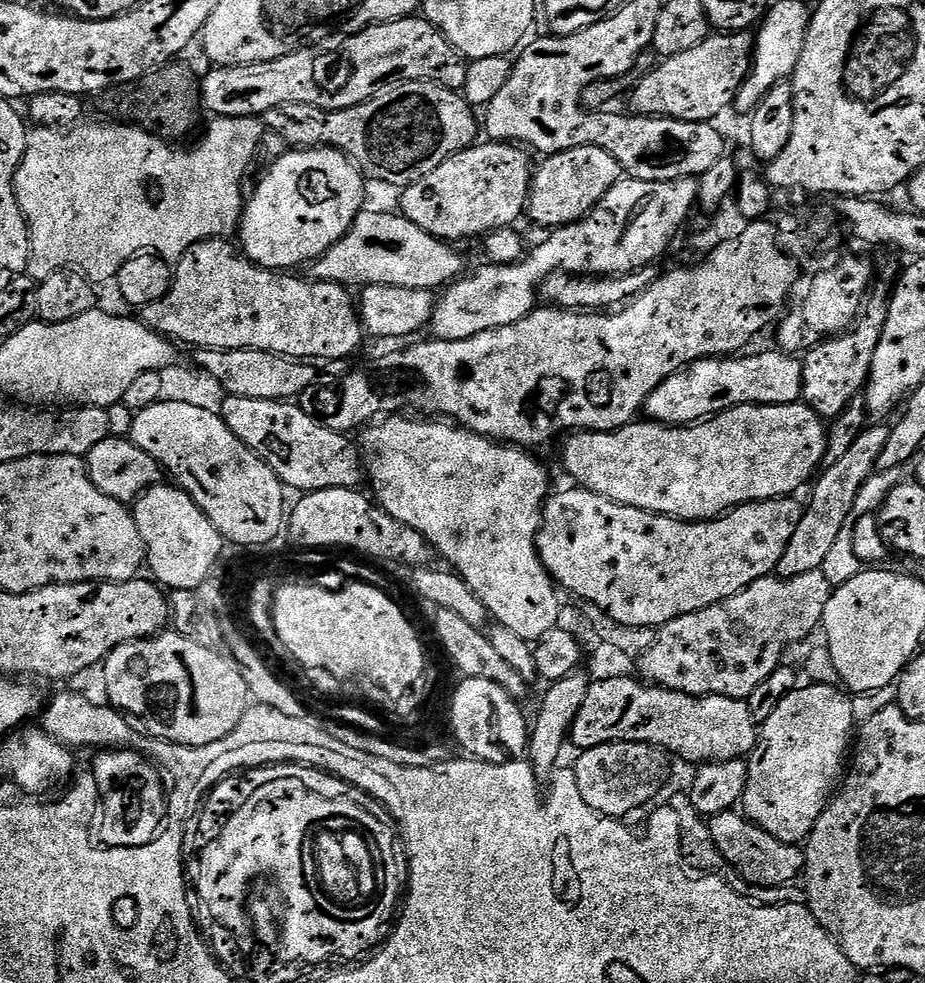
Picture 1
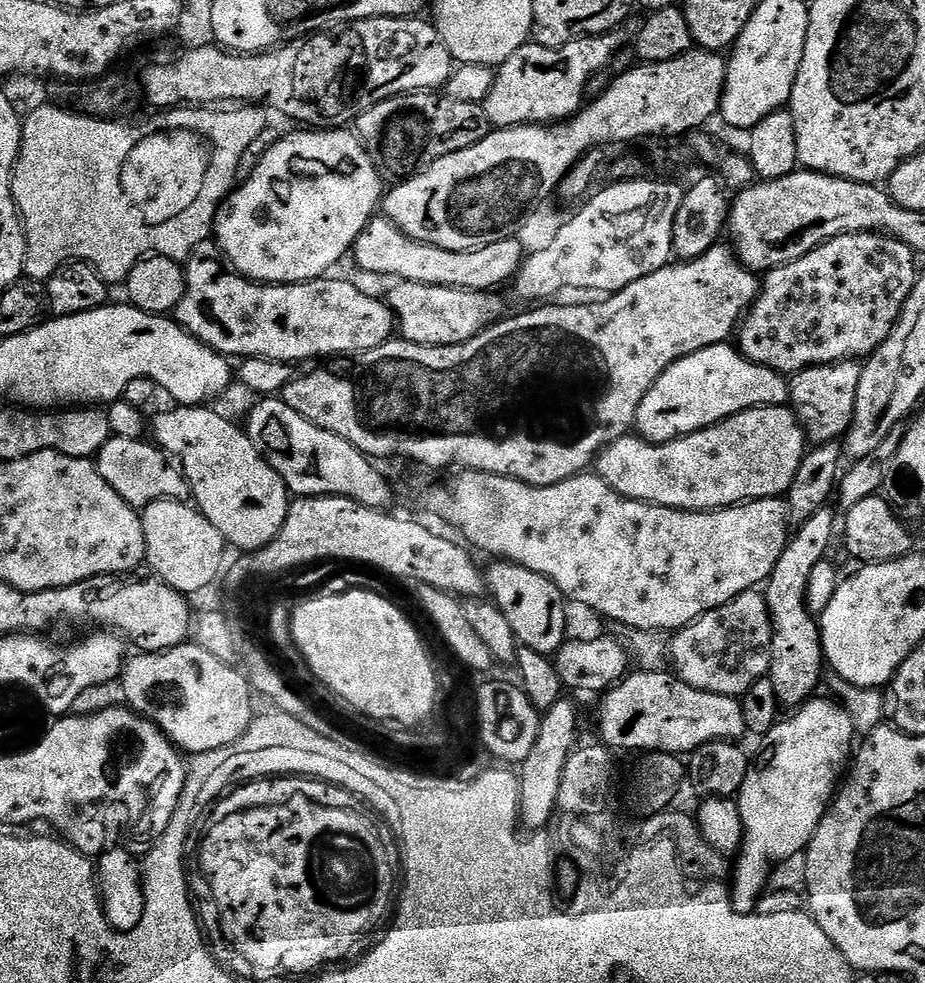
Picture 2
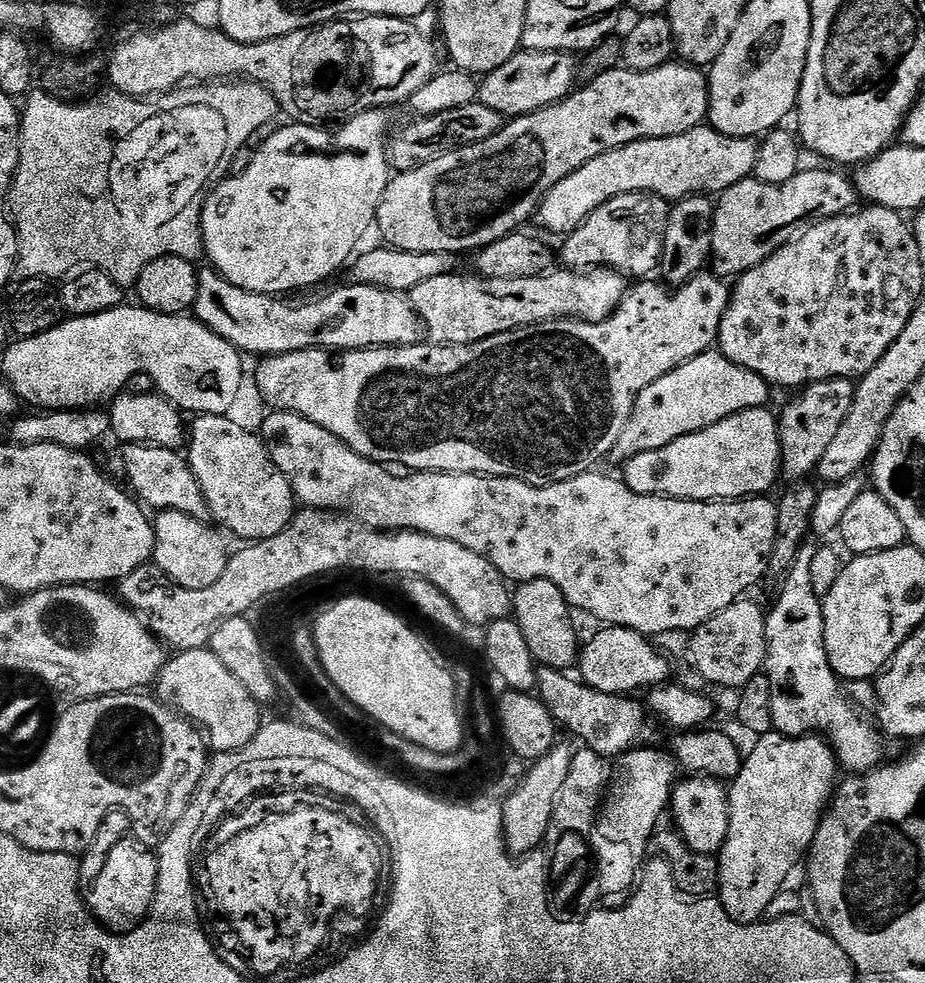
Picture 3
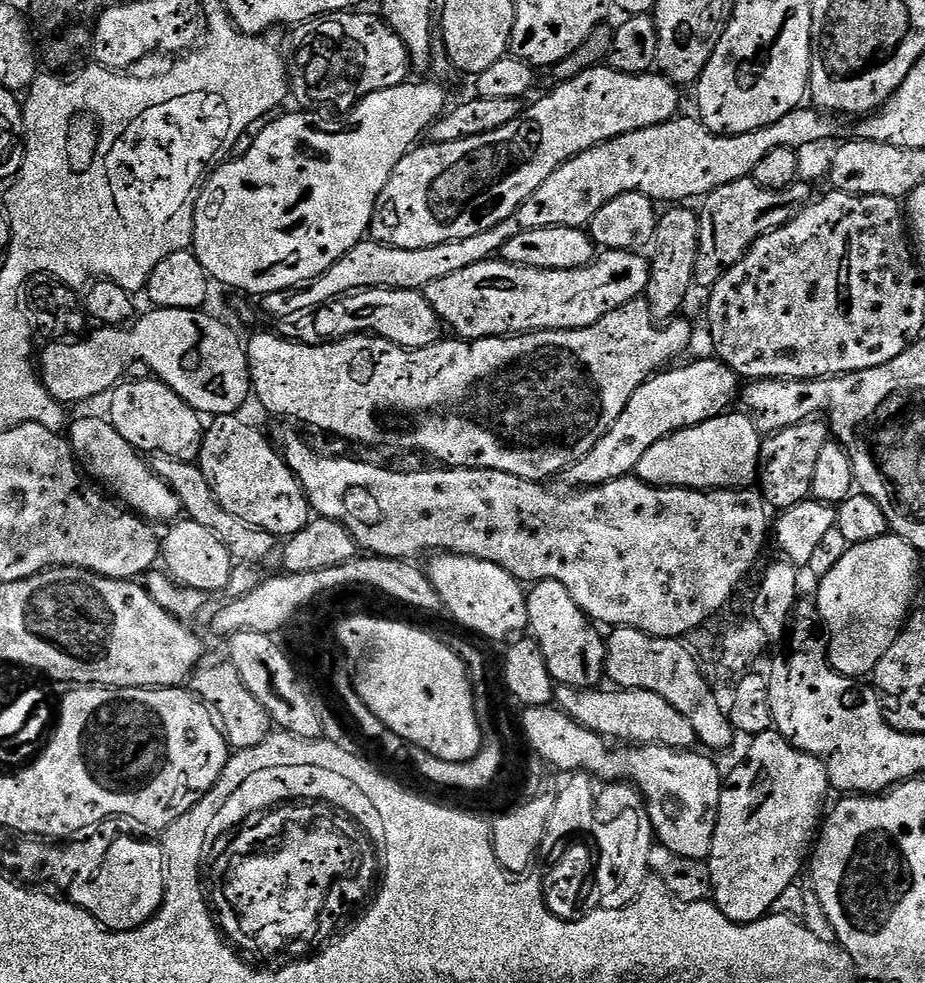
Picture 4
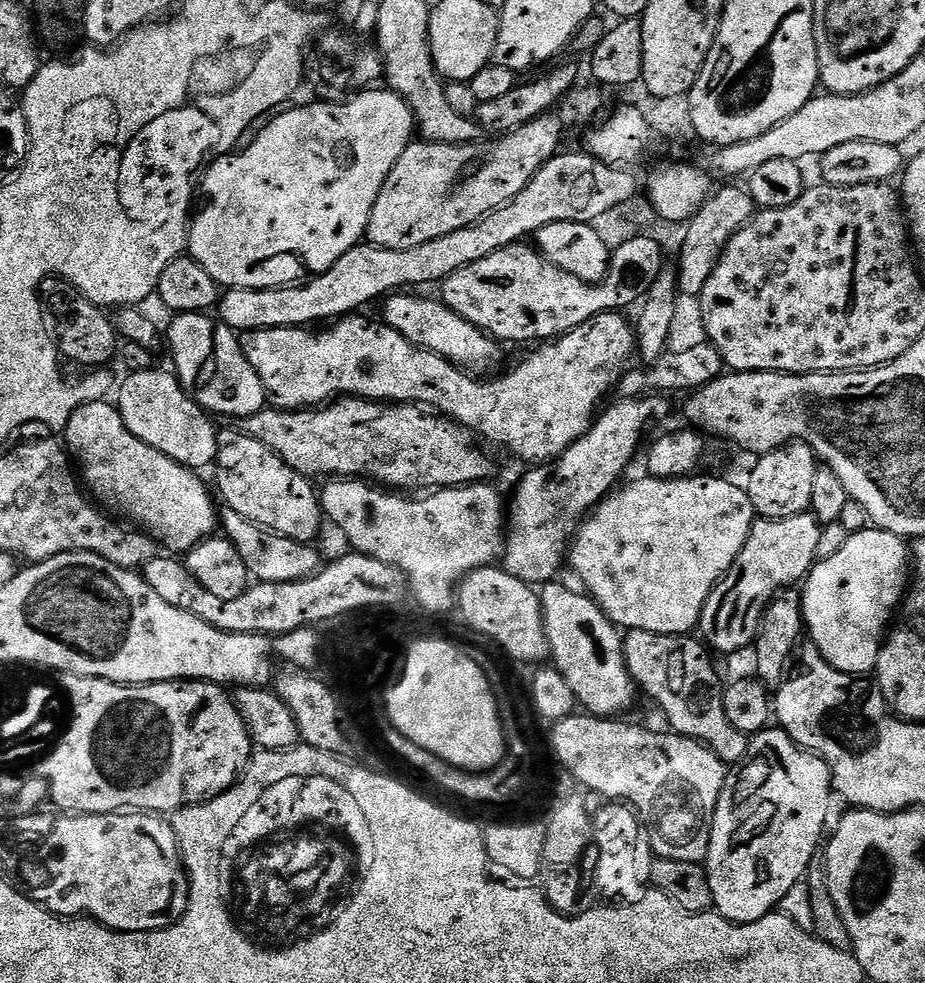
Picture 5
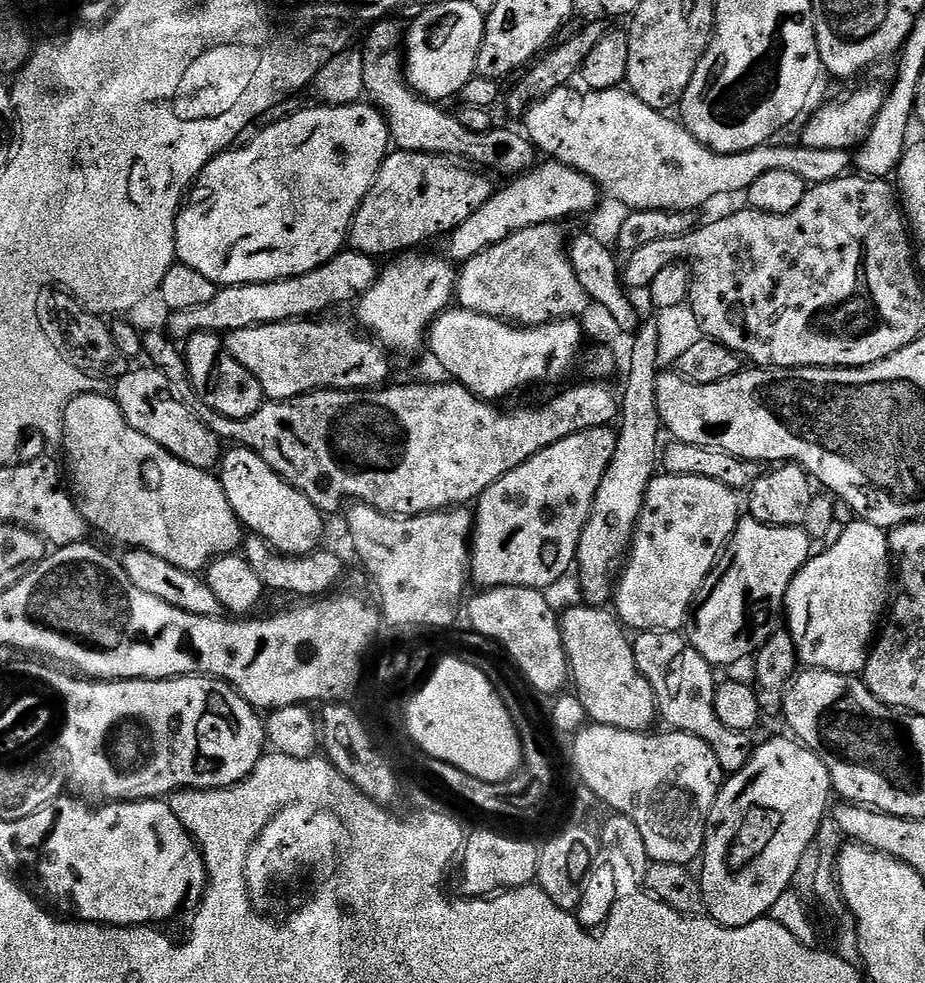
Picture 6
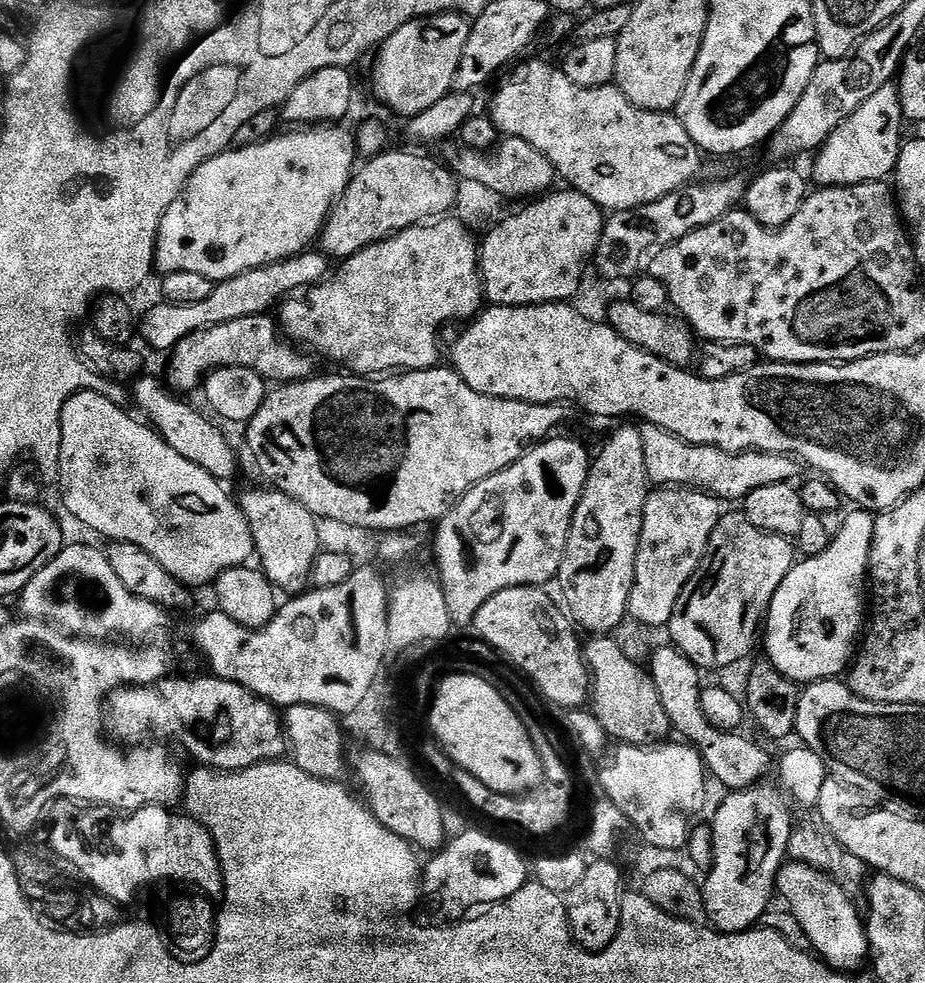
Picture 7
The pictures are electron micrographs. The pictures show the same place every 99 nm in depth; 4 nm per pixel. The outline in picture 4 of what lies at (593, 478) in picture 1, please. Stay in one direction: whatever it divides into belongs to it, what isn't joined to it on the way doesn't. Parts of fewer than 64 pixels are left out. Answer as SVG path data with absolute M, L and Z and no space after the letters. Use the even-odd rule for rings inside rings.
M729 411L722 416L715 416L698 426L690 426L654 442L638 462L635 475L639 479L653 484L655 488L699 488L715 490L717 488L735 488L744 490L757 479L760 471L760 445L762 432L757 421L743 411Z

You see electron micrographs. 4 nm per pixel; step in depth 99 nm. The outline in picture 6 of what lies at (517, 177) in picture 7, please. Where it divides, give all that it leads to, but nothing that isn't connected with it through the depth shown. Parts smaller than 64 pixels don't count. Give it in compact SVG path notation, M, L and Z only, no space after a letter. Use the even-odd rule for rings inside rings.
M385 18L375 21L369 28L372 29L368 32L368 41L362 45L364 91L367 99L379 108L388 121L388 135L399 151L451 156L469 165L479 166L489 173L497 172L500 176L508 176L504 178L521 176L536 167L538 149L523 131L515 132L512 128L493 126L488 132L474 133L459 122L456 114L447 116L440 109L443 107L439 103L418 95L408 85L404 70L406 28L403 23L400 25L396 18Z

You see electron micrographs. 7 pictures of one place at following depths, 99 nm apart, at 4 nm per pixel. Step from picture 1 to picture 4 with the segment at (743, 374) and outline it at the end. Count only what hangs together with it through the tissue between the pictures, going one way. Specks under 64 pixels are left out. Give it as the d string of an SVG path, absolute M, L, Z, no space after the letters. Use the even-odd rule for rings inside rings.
M711 359L696 360L693 364L686 365L685 368L669 367L667 370L657 372L655 376L651 376L642 386L638 386L638 390L634 390L634 398L630 398L626 408L622 410L622 414L614 422L614 426L610 426L607 434L600 439L598 446L594 446L594 450L590 450L590 454L583 456L575 466L568 469L566 479L572 483L569 485L594 488L597 484L608 484L611 480L621 480L624 476L632 476L642 454L646 454L646 450L650 450L650 446L654 446L654 442L683 428L698 426L710 418L725 415L733 407L732 399L735 396L737 399L738 393L741 391L742 380L727 366L720 363L719 359Z

